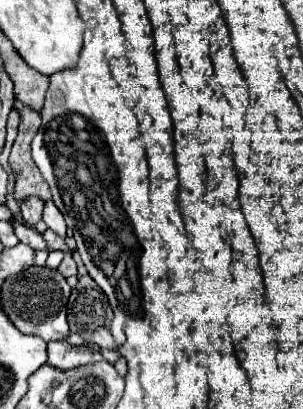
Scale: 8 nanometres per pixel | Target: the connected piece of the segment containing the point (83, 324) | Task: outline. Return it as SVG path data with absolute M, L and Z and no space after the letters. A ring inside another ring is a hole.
M84 275L78 279L78 285L72 289L68 301L68 323L70 331L78 333L84 341L96 343L102 349L116 349L110 335L112 309L104 291Z

